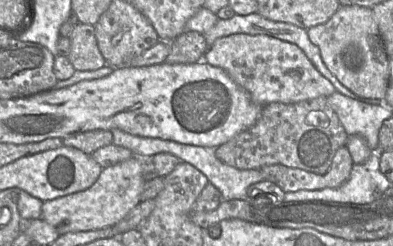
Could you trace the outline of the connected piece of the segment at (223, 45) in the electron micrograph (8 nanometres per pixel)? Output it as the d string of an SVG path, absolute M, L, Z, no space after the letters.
M232 34L218 38L209 46L203 61L223 69L262 106L272 102L296 103L317 97L329 97L336 89L294 43L267 35Z

